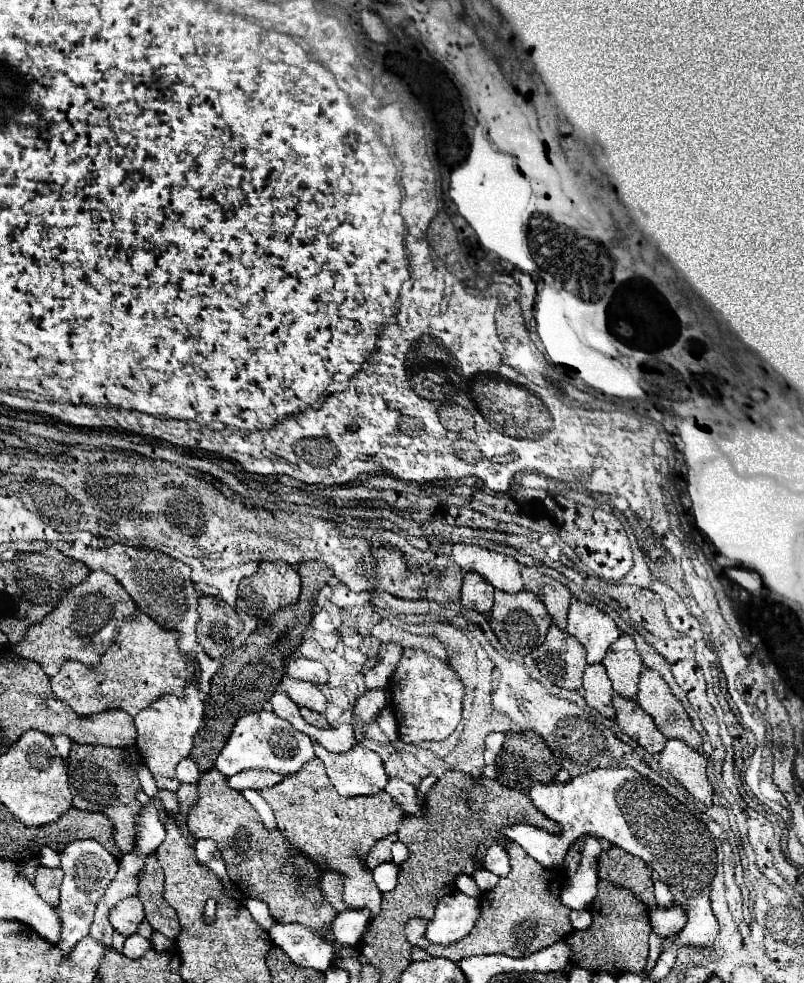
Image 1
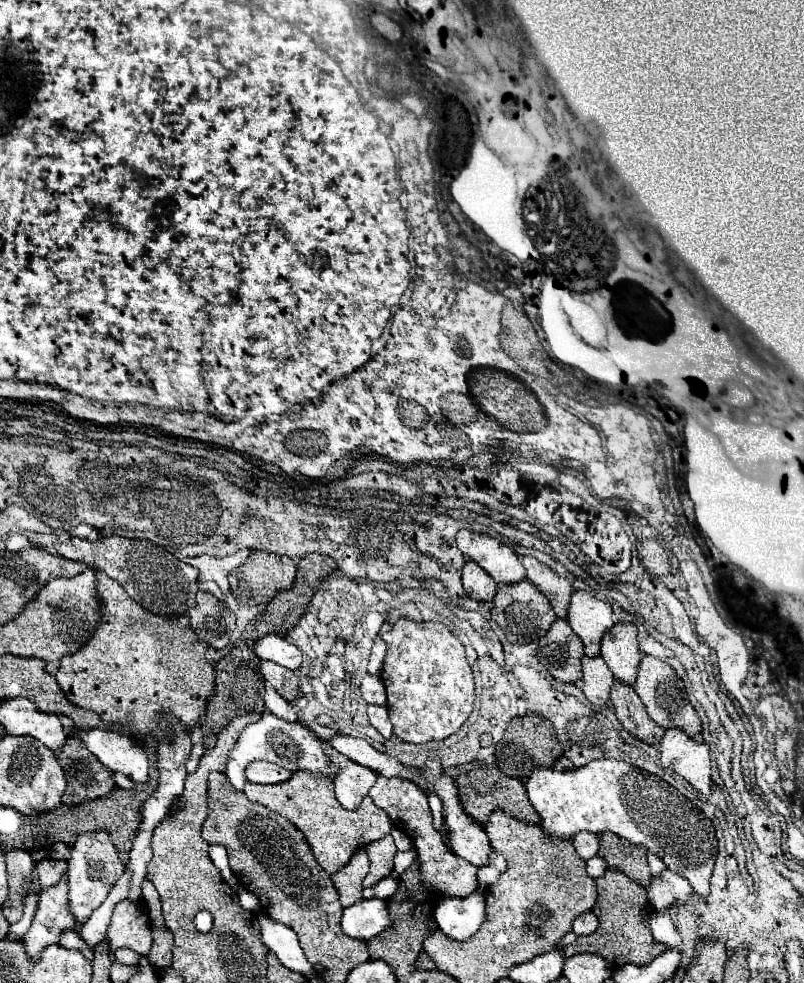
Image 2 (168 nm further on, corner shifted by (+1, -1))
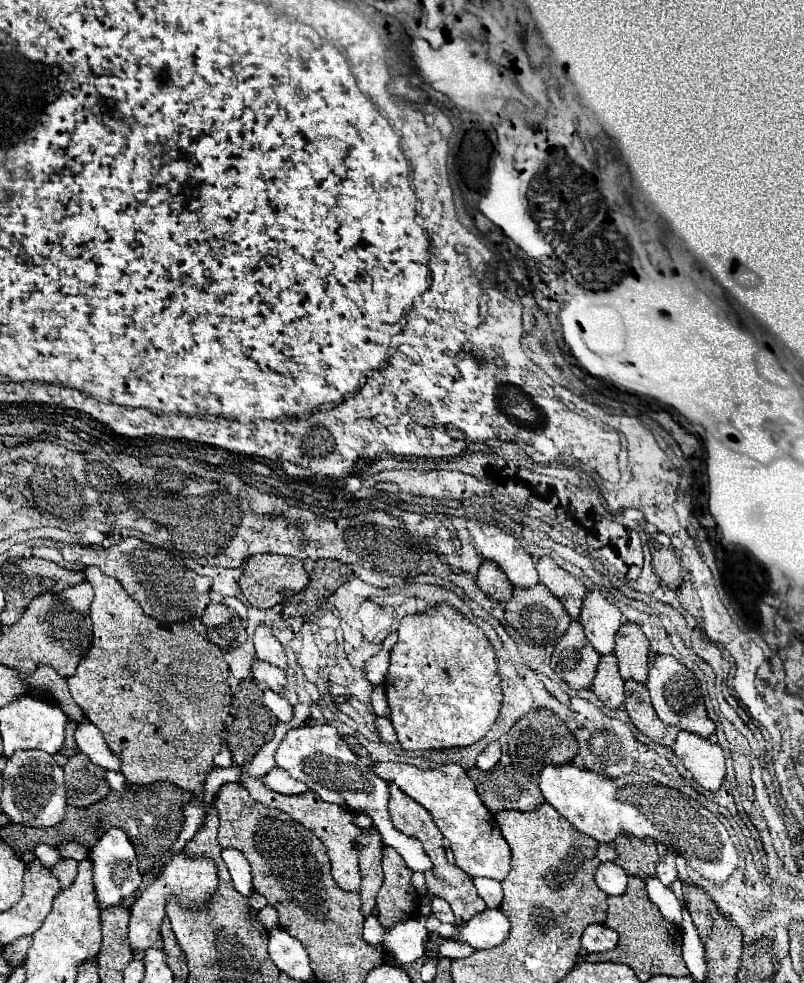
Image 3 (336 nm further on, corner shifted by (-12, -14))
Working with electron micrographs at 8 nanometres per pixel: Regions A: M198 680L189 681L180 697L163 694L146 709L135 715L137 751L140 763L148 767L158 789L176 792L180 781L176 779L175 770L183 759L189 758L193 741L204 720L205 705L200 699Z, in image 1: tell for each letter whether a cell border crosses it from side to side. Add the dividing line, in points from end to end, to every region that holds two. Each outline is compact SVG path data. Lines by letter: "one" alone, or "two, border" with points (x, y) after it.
A: one

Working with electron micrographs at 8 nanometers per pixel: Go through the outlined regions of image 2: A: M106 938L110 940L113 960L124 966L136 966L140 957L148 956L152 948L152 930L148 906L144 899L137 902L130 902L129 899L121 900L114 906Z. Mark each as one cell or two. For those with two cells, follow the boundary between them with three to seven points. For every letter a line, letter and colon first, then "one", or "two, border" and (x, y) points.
A: two, border (113, 951), (118, 947), (129, 947), (140, 956)

